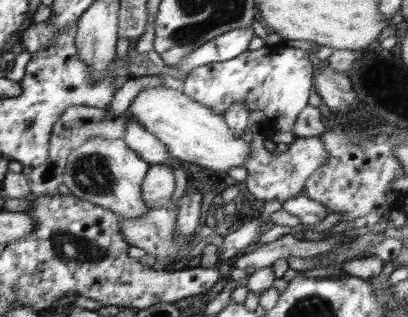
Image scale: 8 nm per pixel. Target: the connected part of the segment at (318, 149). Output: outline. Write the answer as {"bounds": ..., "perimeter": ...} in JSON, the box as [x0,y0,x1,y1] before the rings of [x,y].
{"bounds":[244,124,328,204],"perimeter":[[[260,124],[253,127],[252,157],[246,163],[248,176],[244,179],[246,189],[260,201],[276,200],[284,204],[292,197],[303,193],[308,177],[316,172],[322,165],[328,163],[328,151],[324,147],[324,141],[318,137],[297,137],[286,148],[280,150],[278,156],[266,150],[264,146],[267,138],[260,129]]]}

